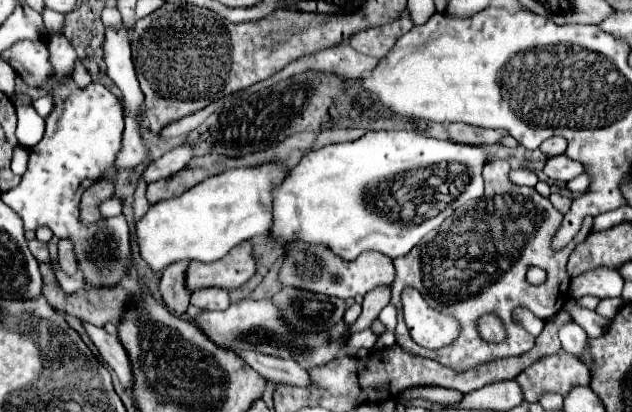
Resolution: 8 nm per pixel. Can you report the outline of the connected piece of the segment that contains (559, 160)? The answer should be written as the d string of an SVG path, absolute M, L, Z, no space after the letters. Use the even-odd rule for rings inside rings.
M557 155L557 157L549 157L547 159L547 165L545 165L545 175L555 179L555 181L571 181L575 179L577 175L583 173L583 165L579 161L573 161L569 159L567 155Z

